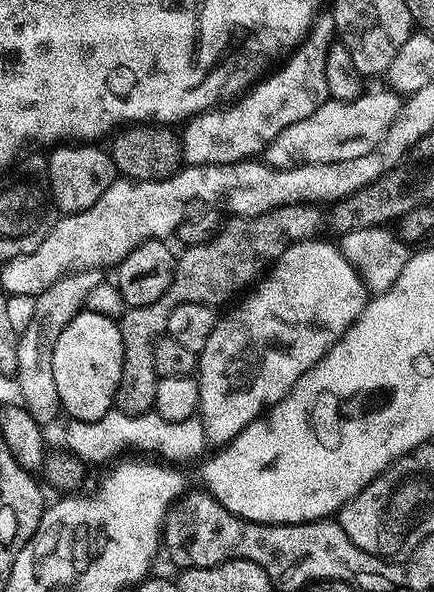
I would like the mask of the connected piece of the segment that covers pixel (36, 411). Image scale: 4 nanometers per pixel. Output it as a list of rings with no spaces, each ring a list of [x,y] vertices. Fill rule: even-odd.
[[[54,284],[48,290],[42,291],[36,297],[34,304],[34,313],[31,317],[31,323],[22,334],[19,335],[17,352],[18,352],[18,370],[16,381],[23,399],[24,407],[32,417],[41,426],[48,426],[60,412],[61,400],[59,391],[56,390],[55,382],[55,346],[62,339],[64,327],[72,320],[74,316],[81,313],[85,297],[78,296],[74,300],[74,308],[70,308],[70,315],[66,316],[66,304],[62,300],[54,300]]]

